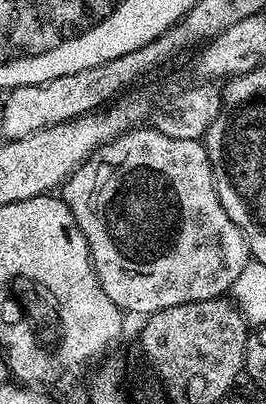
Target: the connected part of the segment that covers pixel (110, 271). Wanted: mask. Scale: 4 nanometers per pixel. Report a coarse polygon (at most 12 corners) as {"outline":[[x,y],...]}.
{"outline":[[124,132],[65,181],[126,313],[250,263],[200,139]]}

